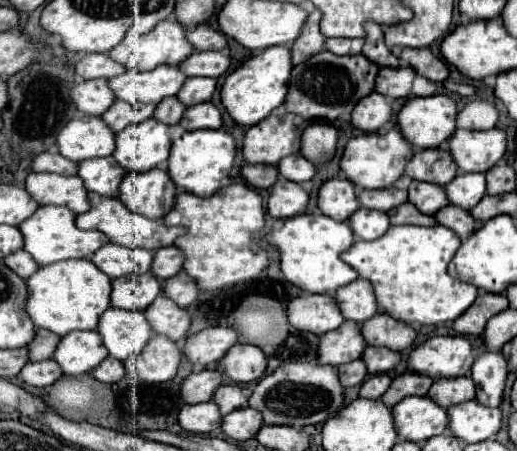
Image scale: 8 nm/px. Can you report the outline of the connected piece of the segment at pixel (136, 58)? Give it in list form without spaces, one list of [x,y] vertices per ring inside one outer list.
[[[170,17],[170,19],[164,19],[162,23],[158,23],[150,33],[138,37],[136,41],[130,41],[130,35],[128,35],[118,47],[114,47],[110,51],[110,57],[114,57],[118,63],[126,65],[128,69],[150,71],[150,69],[154,69],[154,67],[158,67],[162,63],[178,65],[178,63],[186,61],[194,51],[196,51],[194,45],[186,37],[186,29],[174,17]]]

